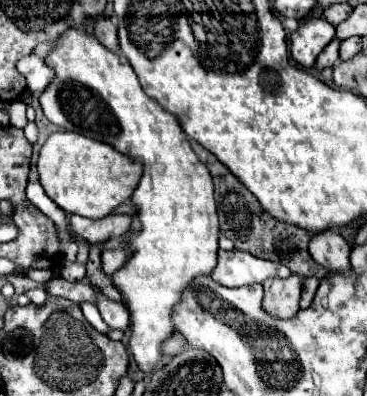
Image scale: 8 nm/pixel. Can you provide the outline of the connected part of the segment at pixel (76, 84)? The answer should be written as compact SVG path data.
M83 29L65 31L65 35L61 35L57 41L57 49L47 55L47 63L55 69L57 77L39 97L45 117L63 129L71 129L97 141L109 143L119 153L131 157L133 161L141 161L143 165L141 181L129 197L129 203L135 207L131 217L139 219L141 231L133 231L121 245L121 249L131 251L131 255L127 255L123 267L111 275L111 281L123 295L123 303L131 315L129 351L133 353L139 371L153 373L163 359L163 341L177 333L173 325L173 309L183 299L183 291L199 275L211 275L217 263L219 219L209 169L193 153L177 117L161 109L151 97L145 95L129 61L105 49L93 35L85 33Z

